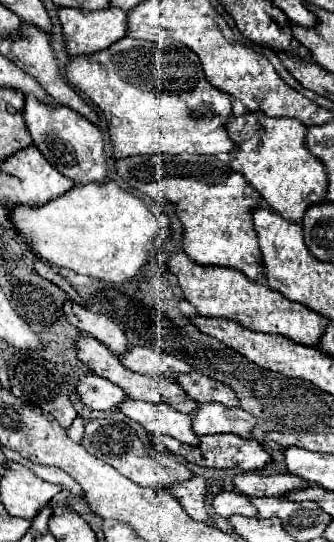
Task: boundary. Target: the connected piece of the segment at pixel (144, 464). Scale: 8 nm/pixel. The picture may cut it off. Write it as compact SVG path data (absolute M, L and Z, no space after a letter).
M90 419L84 425L84 437L80 441L84 445L84 449L88 453L92 453L94 457L102 459L104 463L108 463L110 467L114 467L118 473L122 473L124 477L132 479L134 483L142 485L142 487L160 487L162 483L174 483L174 481L184 481L190 473L186 461L182 457L176 455L158 455L154 451L148 451L144 447L144 443L140 441L140 437L136 435L136 431L122 423L122 421L112 421L112 419Z

